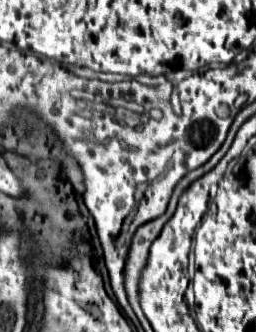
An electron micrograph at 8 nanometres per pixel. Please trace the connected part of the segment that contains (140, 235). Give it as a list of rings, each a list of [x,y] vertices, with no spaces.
[[[177,188],[171,196],[169,208],[163,216],[139,226],[139,230],[135,232],[135,238],[131,238],[131,250],[127,254],[127,262],[125,262],[125,292],[131,304],[137,304],[137,282],[139,282],[139,272],[145,266],[147,254],[149,254],[149,246],[151,242],[157,238],[157,234],[161,232],[163,224],[173,216],[175,208],[177,208],[177,200],[181,196],[177,196]]]

